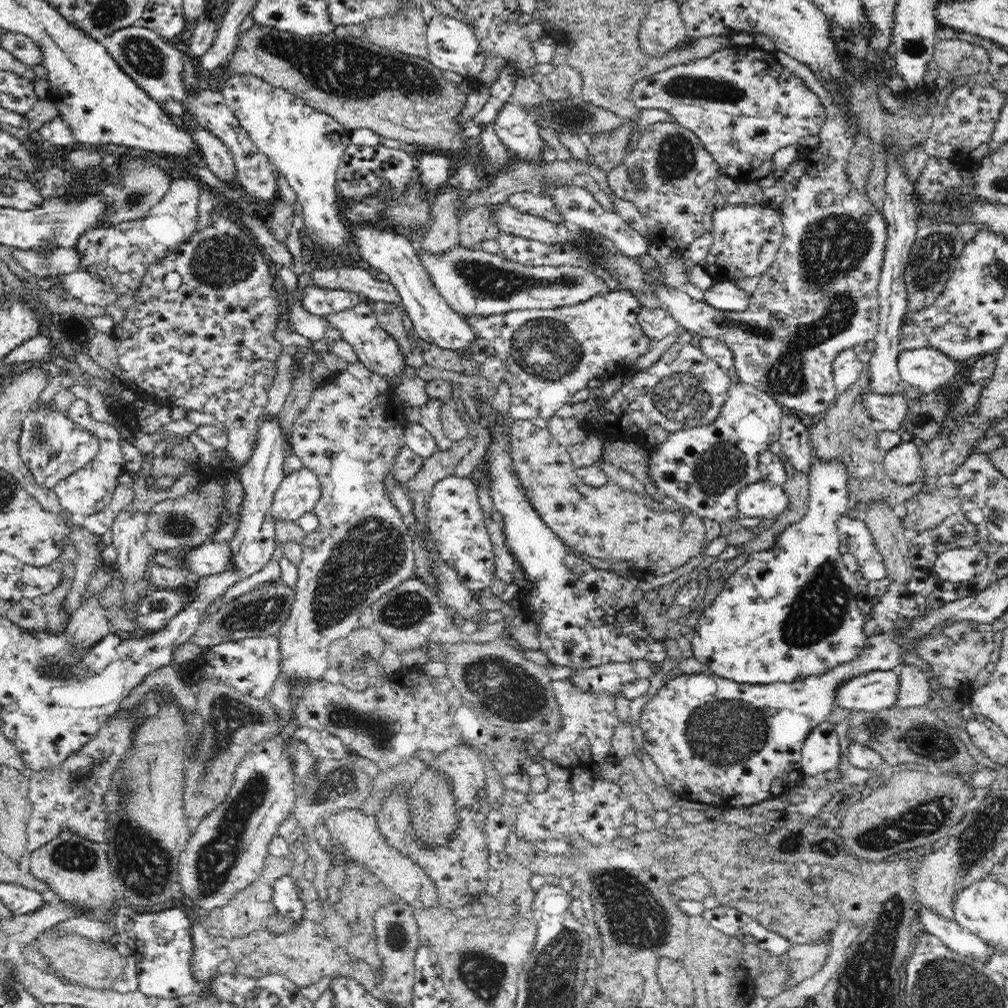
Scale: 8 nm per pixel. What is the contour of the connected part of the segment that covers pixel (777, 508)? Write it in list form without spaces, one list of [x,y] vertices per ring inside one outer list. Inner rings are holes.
[[[760,480],[756,484],[743,488],[738,493],[737,507],[740,517],[777,518],[790,506],[790,498],[781,486],[770,481]]]

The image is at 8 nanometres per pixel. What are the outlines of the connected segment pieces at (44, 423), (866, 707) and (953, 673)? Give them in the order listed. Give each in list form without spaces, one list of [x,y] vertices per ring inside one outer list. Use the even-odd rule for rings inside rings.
[[[45,408],[30,411],[24,419],[20,454],[34,480],[43,488],[53,489],[62,479],[90,462],[98,449],[98,440],[90,433],[76,429],[66,413]]]
[[[897,671],[868,672],[848,680],[838,691],[838,706],[853,712],[875,712],[899,704],[900,674]]]
[[[960,623],[947,626],[940,636],[926,638],[920,644],[916,654],[924,658],[932,668],[937,686],[958,689],[962,684],[970,683],[990,662],[990,655],[997,644],[993,640],[994,630],[991,624]]]

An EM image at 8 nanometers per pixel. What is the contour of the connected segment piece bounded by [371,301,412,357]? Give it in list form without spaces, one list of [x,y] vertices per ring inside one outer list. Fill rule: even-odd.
[[[380,301],[371,303],[371,307],[378,324],[398,343],[400,354],[404,357],[408,356],[412,350],[412,344],[409,333],[404,329],[402,314],[390,304]]]

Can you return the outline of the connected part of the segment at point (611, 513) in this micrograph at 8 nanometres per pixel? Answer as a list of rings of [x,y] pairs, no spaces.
[[[510,420],[501,430],[502,440],[507,444],[510,466],[507,472],[514,475],[518,487],[524,491],[526,499],[538,516],[550,527],[550,530],[560,543],[569,549],[574,548],[593,557],[618,557],[637,560],[638,573],[653,571],[656,576],[672,572],[686,564],[690,558],[700,553],[700,548],[706,544],[706,529],[701,517],[690,513],[685,516],[679,512],[666,509],[658,499],[637,495],[628,491],[628,487],[619,487],[611,482],[600,488],[588,486],[578,476],[577,468],[572,464],[569,448],[562,446],[548,430],[534,430],[534,424],[526,424],[526,420]]]

